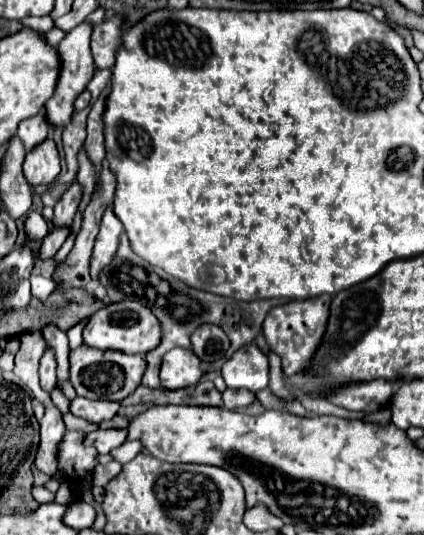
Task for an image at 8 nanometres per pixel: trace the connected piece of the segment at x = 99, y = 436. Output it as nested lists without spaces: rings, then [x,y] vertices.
[[[100,428],[96,432],[90,432],[84,442],[88,442],[88,446],[96,446],[100,454],[110,454],[114,448],[124,444],[126,436],[128,436],[128,430],[102,430]]]

